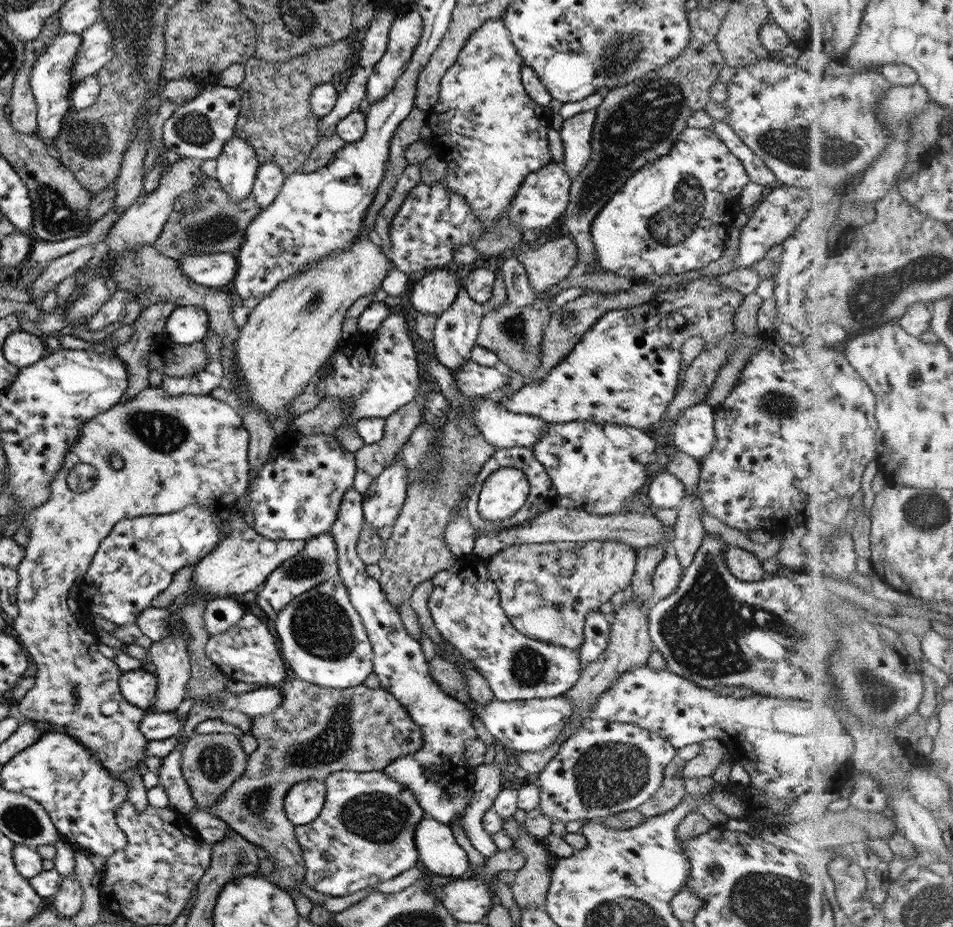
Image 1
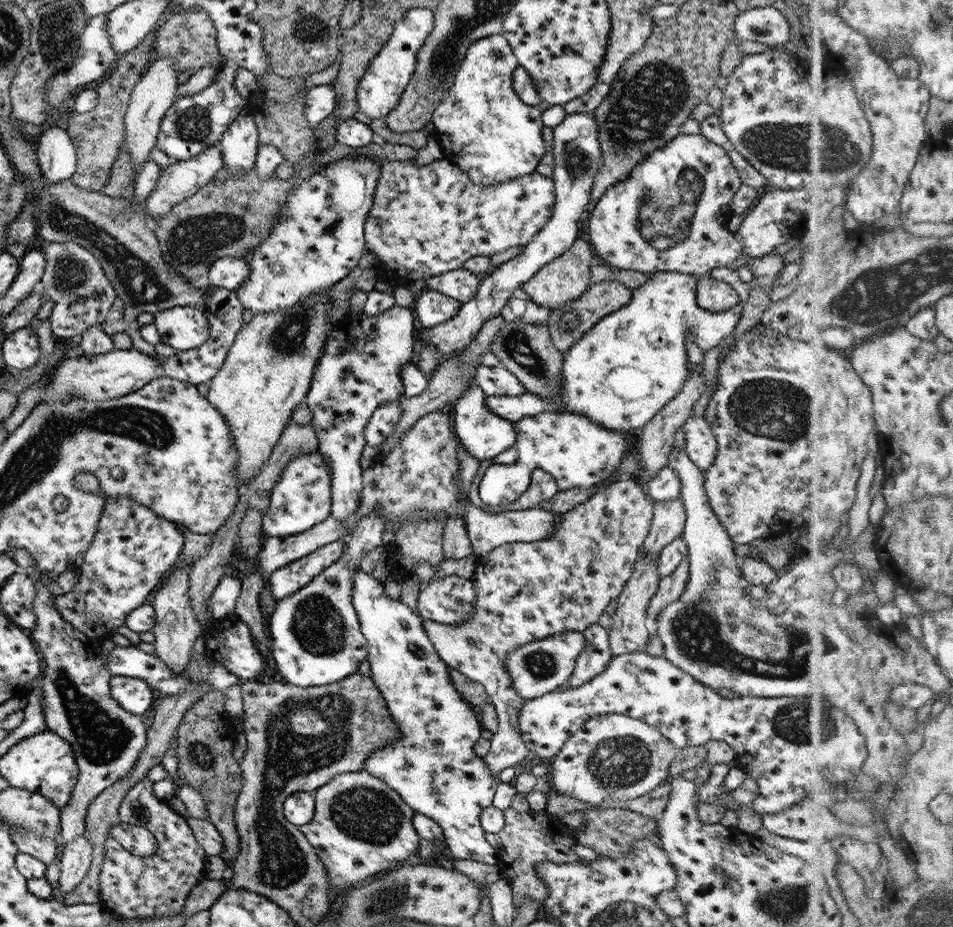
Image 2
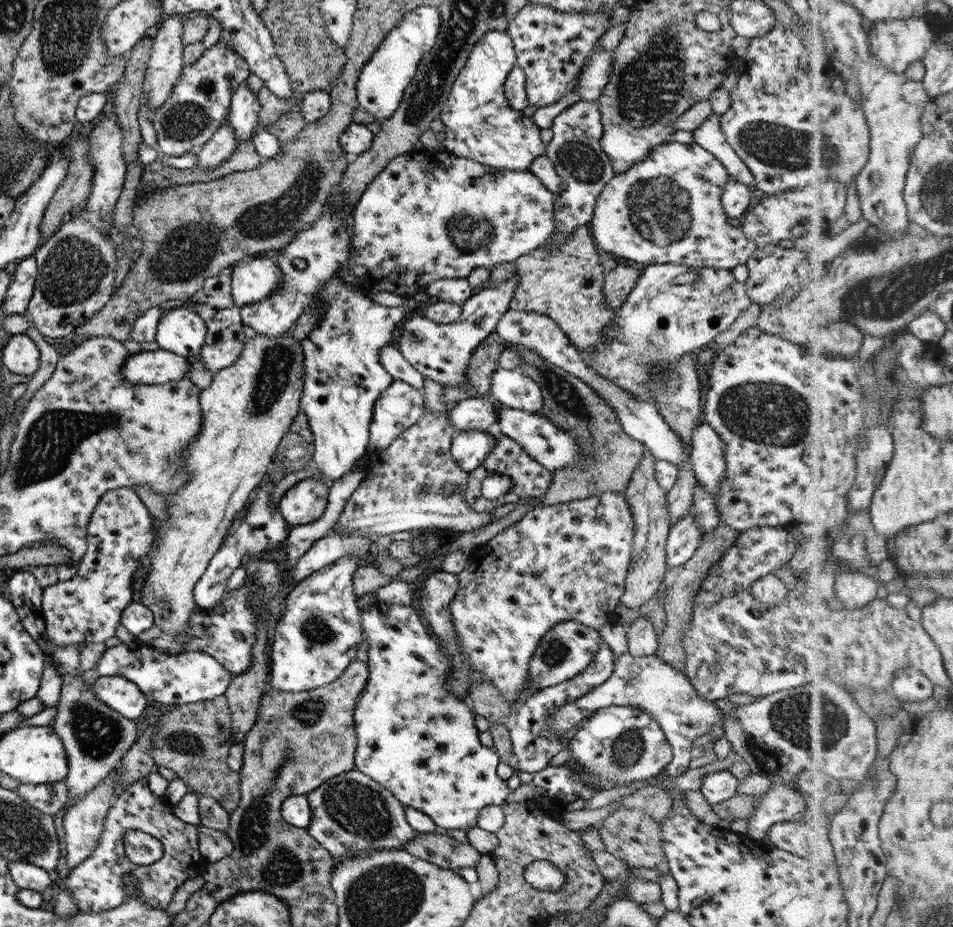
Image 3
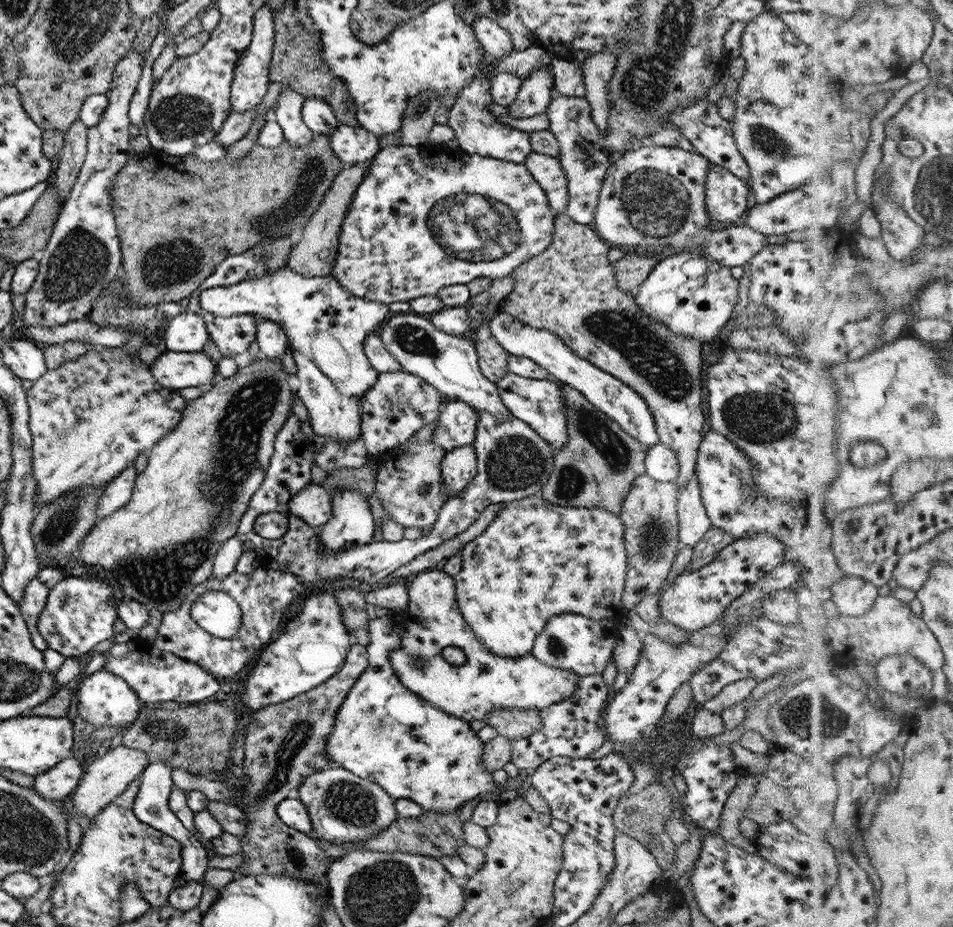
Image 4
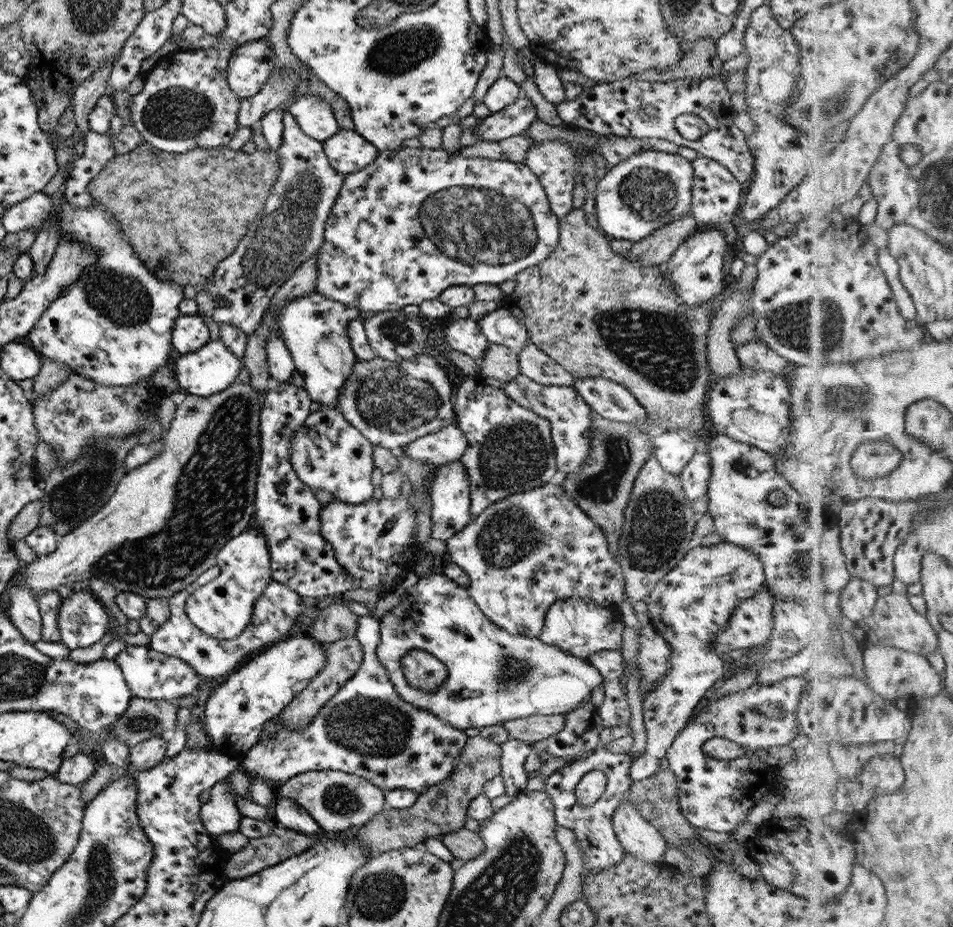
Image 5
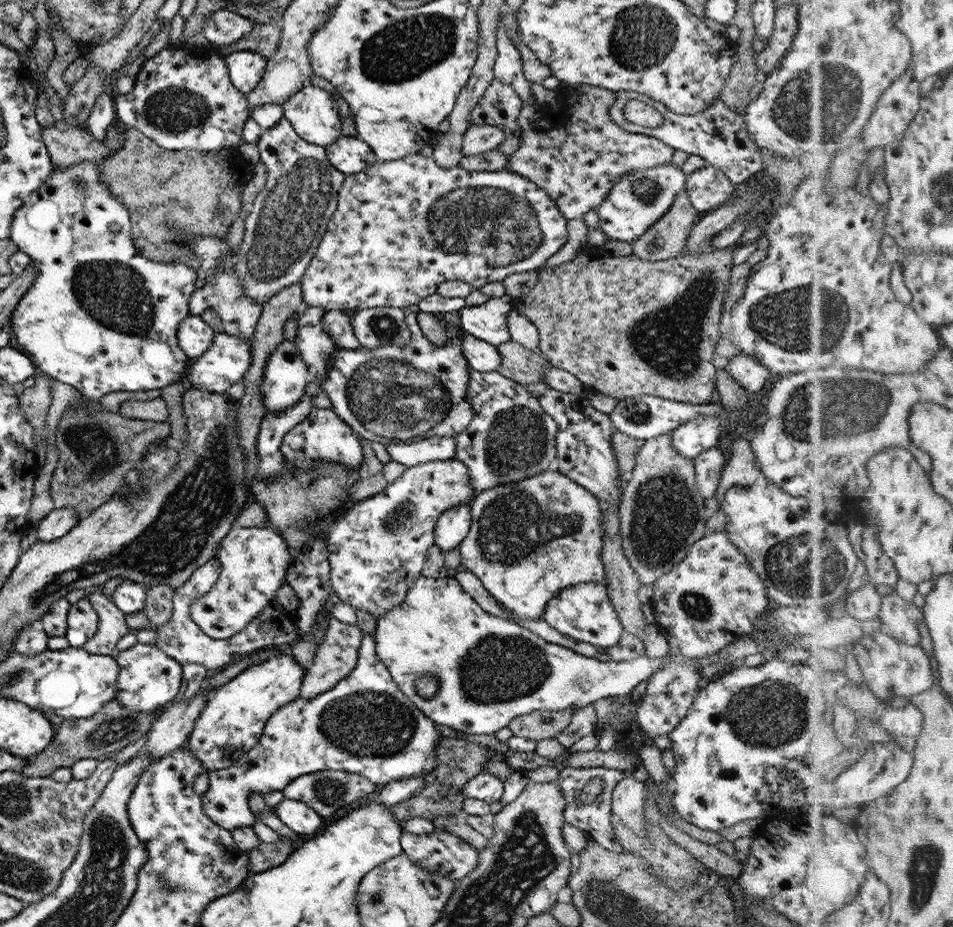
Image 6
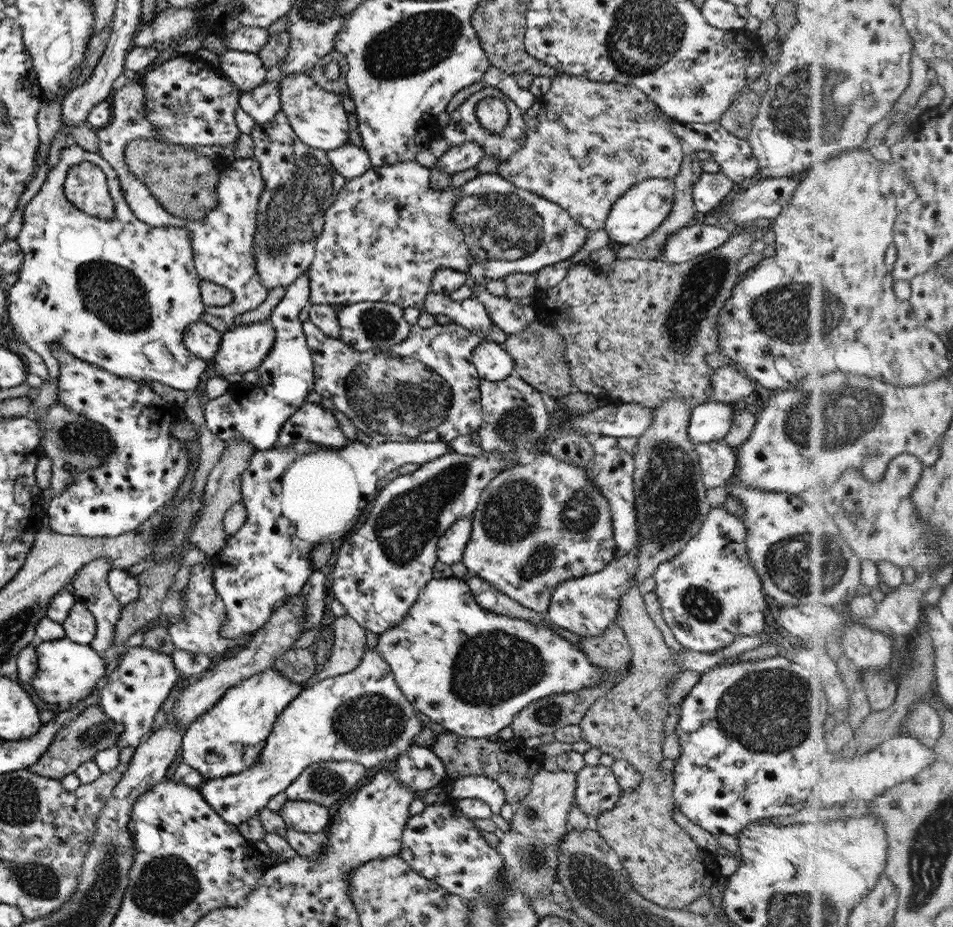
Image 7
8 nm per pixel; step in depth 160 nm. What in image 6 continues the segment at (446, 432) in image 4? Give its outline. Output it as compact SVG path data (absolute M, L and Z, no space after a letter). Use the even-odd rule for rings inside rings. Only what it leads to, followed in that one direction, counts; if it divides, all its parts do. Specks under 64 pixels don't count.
M453 436L431 437L411 444L389 445L386 453L391 461L410 467L424 462L453 459L455 441Z

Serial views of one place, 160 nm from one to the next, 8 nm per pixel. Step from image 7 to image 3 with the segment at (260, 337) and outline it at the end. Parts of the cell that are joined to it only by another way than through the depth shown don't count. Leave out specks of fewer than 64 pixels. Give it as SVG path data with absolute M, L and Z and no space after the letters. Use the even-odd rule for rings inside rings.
M157 349L130 353L122 368L122 377L132 383L163 384L187 378L188 358Z

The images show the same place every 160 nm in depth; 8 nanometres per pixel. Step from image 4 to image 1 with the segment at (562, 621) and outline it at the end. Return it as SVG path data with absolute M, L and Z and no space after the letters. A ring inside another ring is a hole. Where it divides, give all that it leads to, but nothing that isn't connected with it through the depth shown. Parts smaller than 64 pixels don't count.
M472 552L457 557L445 570L430 578L432 588L427 600L427 609L434 628L447 643L451 643L463 658L467 658L476 672L487 681L495 699L501 702L528 701L561 695L569 690L579 677L581 665L577 652L564 646L533 641L519 634L499 607L497 589L489 578L485 560Z

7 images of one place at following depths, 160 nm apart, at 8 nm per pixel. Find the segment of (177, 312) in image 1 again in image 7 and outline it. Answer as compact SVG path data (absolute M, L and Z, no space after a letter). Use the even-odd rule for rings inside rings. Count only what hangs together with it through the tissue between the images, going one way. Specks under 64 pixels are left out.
M198 320L187 326L183 333L182 341L185 348L204 361L211 361L218 350L222 334L206 323Z

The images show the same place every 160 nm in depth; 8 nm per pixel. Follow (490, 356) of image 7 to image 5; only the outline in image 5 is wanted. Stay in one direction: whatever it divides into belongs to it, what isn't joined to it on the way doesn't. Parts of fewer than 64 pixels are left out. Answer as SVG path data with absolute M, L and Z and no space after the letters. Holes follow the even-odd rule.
M468 317L451 319L442 328L442 332L447 348L467 354L476 362L484 357L488 342L484 339L475 321Z

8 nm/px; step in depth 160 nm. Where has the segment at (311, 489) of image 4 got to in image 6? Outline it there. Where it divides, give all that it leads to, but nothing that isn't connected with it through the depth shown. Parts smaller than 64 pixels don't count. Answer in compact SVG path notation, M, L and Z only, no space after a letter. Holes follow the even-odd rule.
M453 458L406 467L381 492L347 504L334 516L324 538L330 566L329 584L340 603L350 605L355 611L365 611L376 620L401 605L407 590L420 577L426 552L434 546L432 534L438 516L452 506L470 504L474 497L472 490L466 464Z

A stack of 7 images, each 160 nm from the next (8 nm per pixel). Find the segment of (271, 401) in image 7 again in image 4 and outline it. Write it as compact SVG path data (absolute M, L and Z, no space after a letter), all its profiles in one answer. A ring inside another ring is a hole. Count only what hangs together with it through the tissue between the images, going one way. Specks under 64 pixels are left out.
M254 315L254 319L256 320L255 341L257 341L258 349L260 350L259 352L262 352L265 358L279 360L288 348L284 330L278 324L267 320L266 318Z

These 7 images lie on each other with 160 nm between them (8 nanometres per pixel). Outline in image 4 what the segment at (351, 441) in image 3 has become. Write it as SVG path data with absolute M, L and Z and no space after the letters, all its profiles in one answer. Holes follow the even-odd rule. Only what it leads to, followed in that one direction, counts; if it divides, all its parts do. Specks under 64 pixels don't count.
M289 265L282 266L259 278L248 278L226 287L213 287L201 292L198 306L213 314L214 318L252 313L278 324L285 333L296 373L293 375L295 396L308 412L312 431L327 441L341 444L343 441L361 439L359 434L359 401L375 382L378 372L369 364L362 349L363 339L376 334L387 316L388 305L357 298L345 290L330 274L307 278L295 274Z

